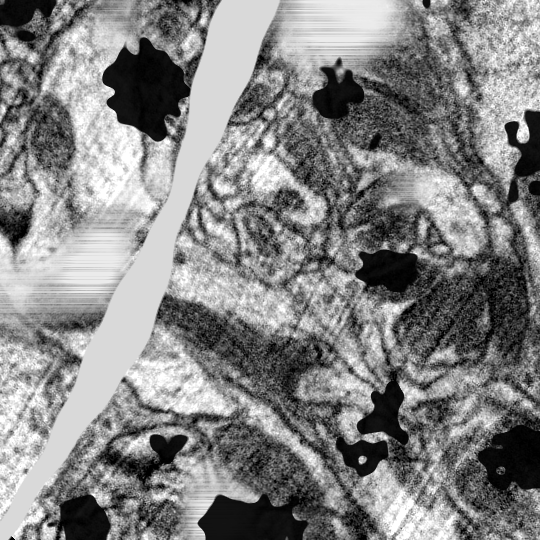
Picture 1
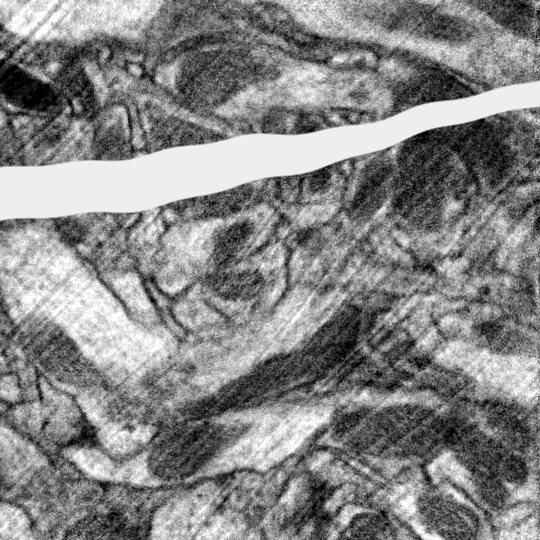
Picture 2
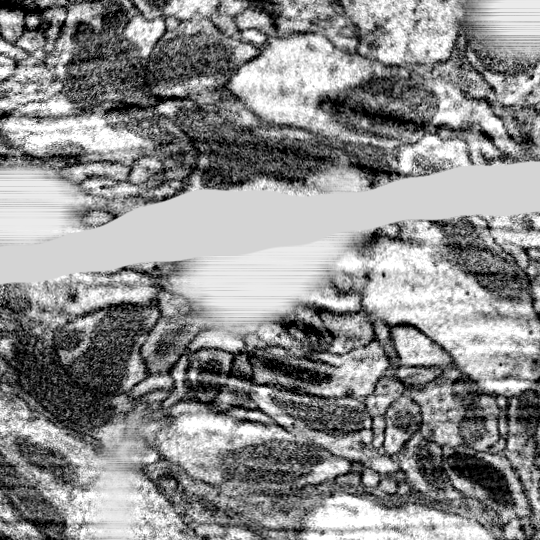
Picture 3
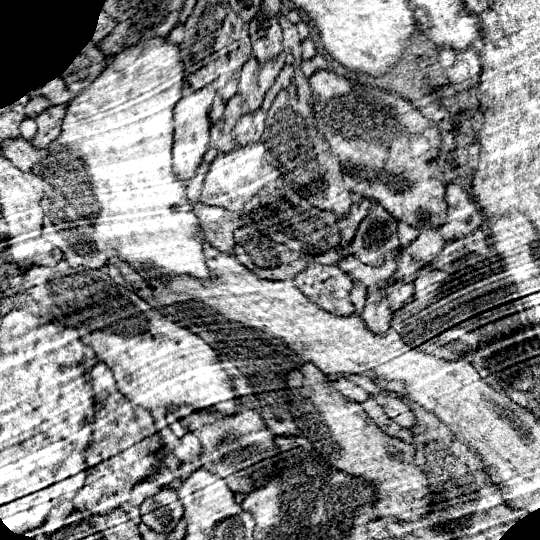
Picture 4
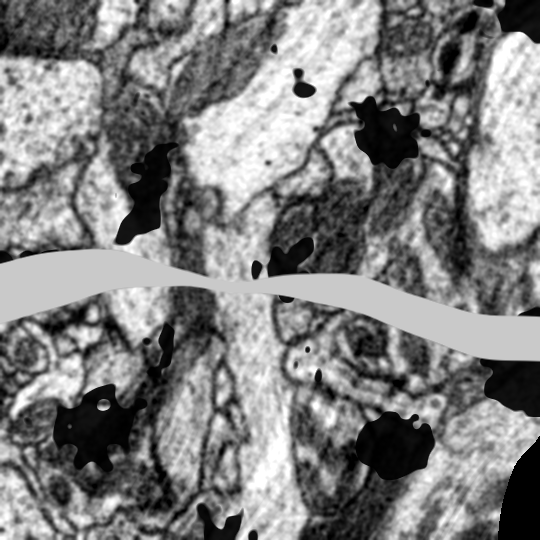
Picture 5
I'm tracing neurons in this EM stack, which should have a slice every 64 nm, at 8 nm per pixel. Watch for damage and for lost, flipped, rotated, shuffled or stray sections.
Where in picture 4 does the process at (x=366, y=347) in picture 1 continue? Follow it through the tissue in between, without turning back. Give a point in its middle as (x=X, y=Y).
(x=377, y=317)

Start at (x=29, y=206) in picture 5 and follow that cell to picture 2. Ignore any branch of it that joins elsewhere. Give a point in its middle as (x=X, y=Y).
(x=258, y=495)

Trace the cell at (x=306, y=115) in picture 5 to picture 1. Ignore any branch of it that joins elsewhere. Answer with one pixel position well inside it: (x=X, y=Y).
(x=85, y=140)

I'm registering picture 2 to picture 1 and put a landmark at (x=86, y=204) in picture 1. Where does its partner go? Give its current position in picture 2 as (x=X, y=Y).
(x=116, y=376)

